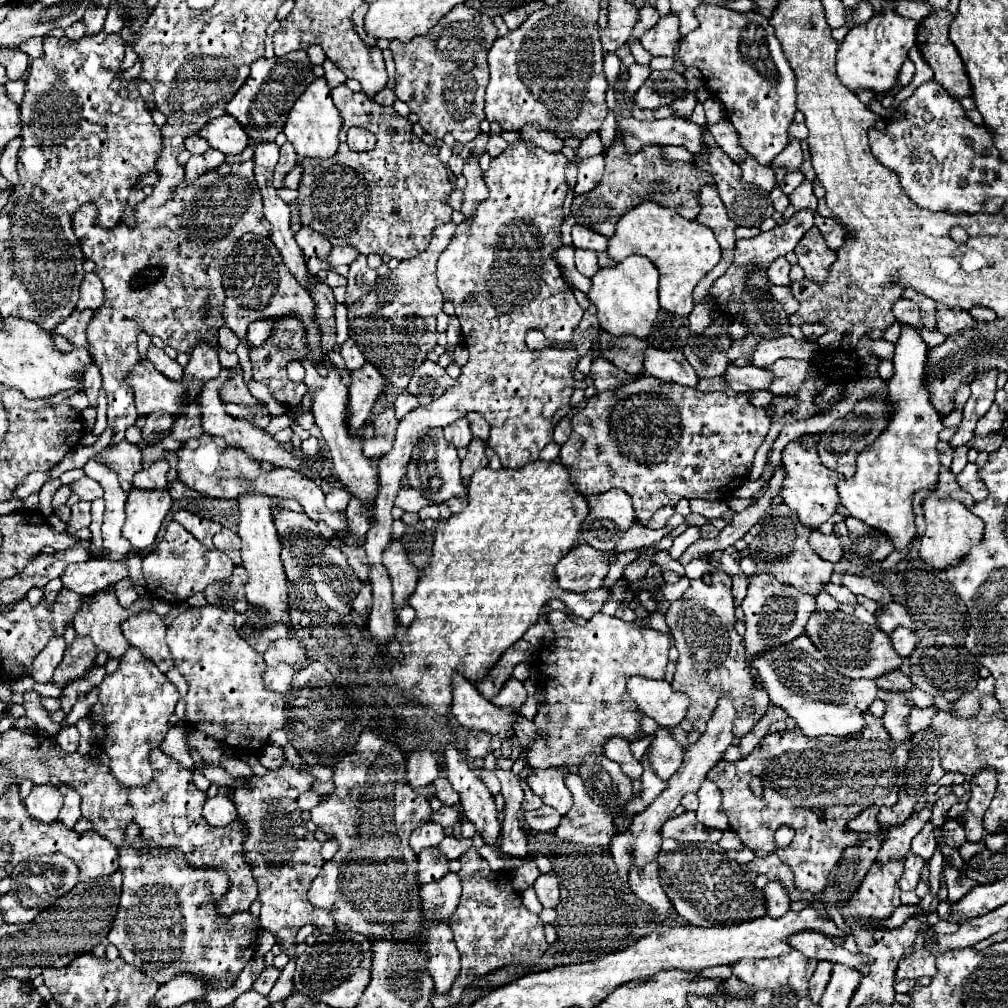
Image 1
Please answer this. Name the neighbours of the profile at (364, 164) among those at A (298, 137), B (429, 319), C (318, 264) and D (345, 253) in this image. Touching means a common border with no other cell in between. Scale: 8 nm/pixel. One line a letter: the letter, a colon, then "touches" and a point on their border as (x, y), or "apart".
A: touches (322, 157)
B: touches (429, 242)
C: touches (319, 233)
D: touches (349, 245)

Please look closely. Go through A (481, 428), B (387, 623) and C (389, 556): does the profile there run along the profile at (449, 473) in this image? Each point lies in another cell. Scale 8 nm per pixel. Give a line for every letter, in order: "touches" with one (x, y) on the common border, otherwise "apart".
A: apart
B: touches (413, 448)
C: apart

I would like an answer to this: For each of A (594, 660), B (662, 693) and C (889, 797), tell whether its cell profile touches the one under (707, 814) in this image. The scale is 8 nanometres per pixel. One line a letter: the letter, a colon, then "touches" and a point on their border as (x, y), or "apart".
A: apart
B: apart
C: touches (720, 800)

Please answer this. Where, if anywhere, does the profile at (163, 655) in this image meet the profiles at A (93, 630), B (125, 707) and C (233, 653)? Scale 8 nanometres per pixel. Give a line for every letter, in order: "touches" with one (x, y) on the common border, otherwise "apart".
A: touches (125, 620)
B: touches (148, 660)
C: touches (168, 647)

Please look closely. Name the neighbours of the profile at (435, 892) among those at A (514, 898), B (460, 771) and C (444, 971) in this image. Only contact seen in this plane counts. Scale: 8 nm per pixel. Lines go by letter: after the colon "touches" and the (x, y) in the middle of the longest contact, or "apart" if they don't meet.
A: touches (460, 896)
B: apart
C: touches (437, 922)

